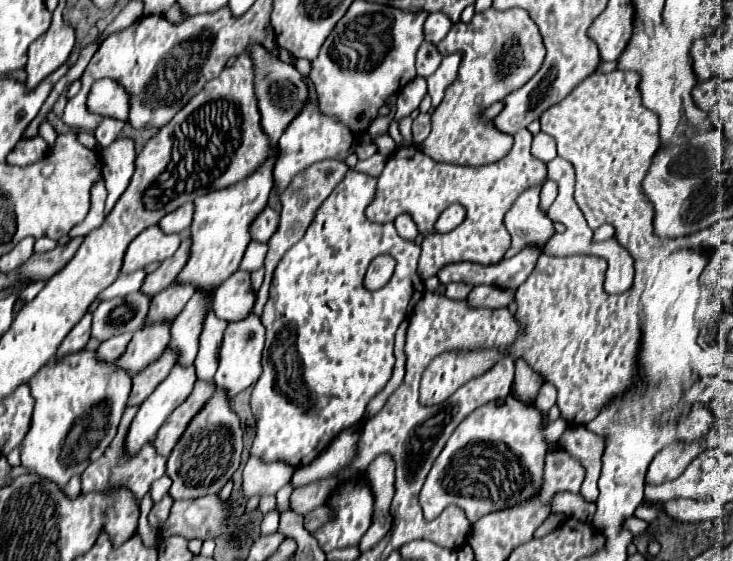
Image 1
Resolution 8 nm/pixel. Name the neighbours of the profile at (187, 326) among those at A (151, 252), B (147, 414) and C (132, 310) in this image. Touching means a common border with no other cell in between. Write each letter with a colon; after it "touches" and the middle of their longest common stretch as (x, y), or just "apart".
A: apart
B: touches (184, 366)
C: apart

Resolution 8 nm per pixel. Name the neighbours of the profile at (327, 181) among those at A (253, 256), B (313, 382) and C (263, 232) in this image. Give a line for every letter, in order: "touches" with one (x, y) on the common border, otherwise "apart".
A: touches (265, 254)
B: touches (298, 241)
C: touches (277, 227)

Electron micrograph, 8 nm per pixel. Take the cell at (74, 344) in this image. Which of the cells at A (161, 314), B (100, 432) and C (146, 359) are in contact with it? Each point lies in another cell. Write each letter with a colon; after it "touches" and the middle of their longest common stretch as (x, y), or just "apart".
A: apart
B: touches (68, 354)
C: apart

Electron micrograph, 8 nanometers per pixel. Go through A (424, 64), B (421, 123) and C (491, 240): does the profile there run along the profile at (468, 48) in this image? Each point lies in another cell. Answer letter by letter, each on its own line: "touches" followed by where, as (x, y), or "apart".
A: touches (439, 50)
B: touches (429, 132)
C: touches (467, 164)

